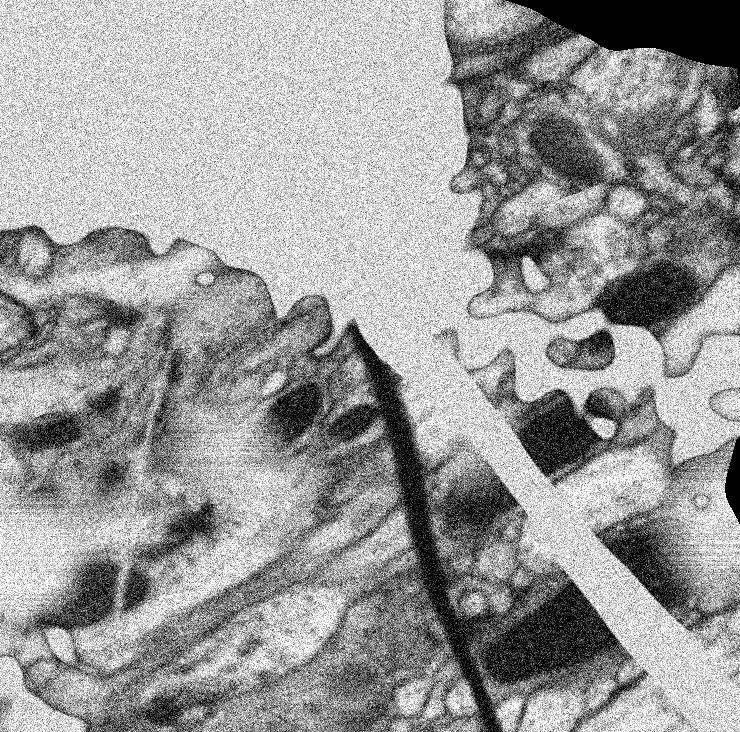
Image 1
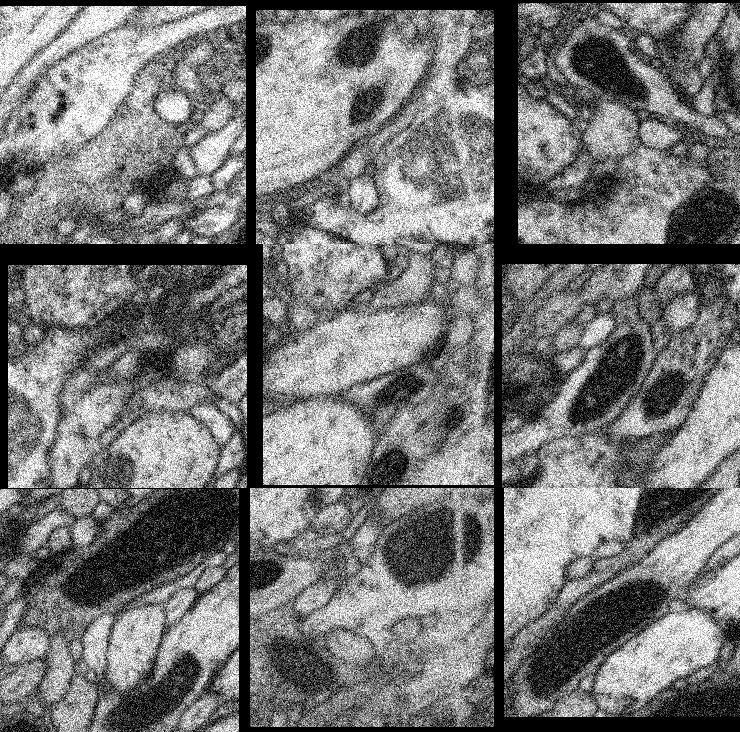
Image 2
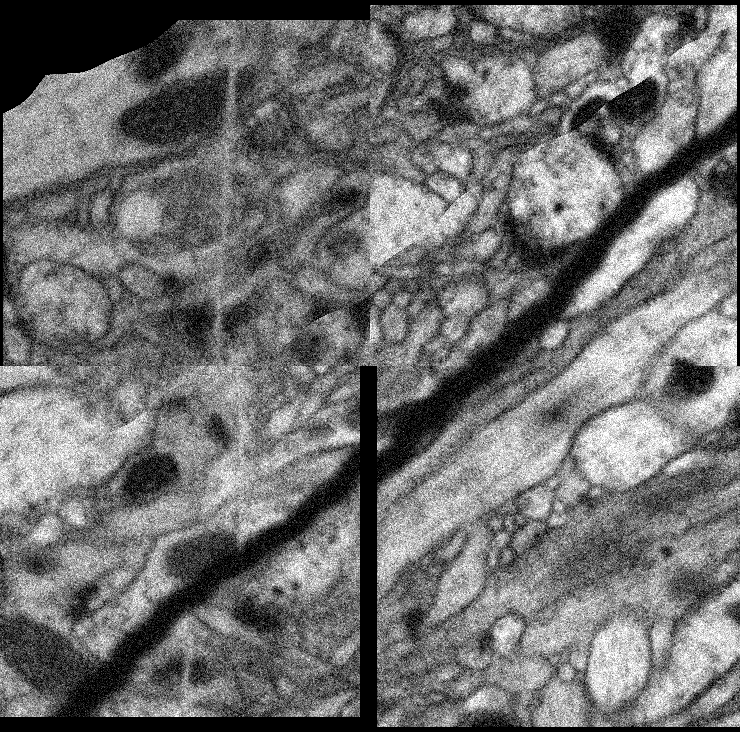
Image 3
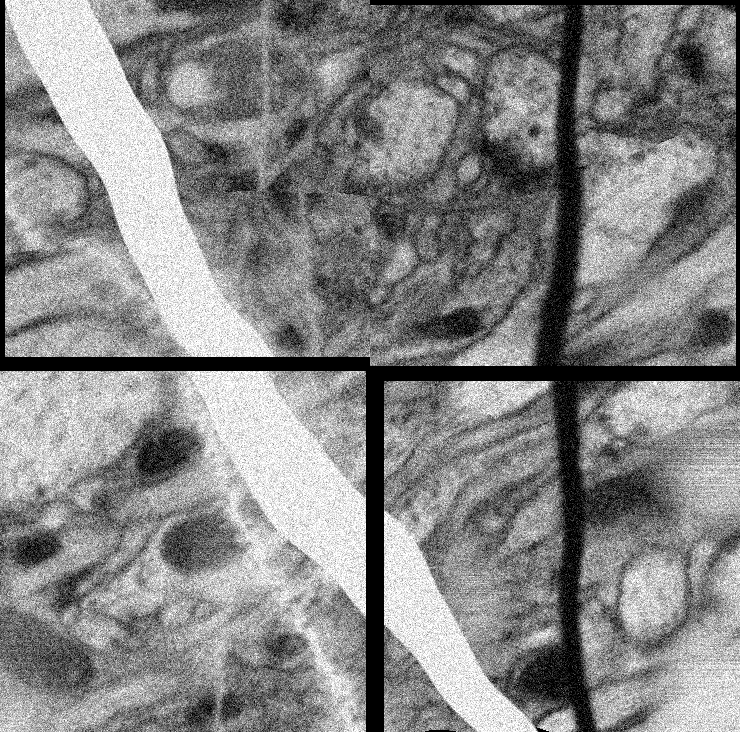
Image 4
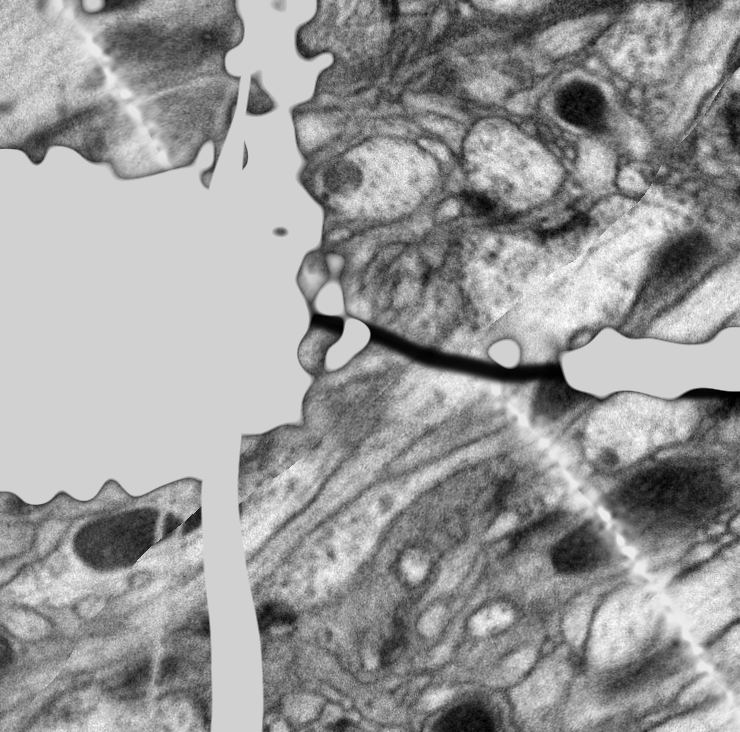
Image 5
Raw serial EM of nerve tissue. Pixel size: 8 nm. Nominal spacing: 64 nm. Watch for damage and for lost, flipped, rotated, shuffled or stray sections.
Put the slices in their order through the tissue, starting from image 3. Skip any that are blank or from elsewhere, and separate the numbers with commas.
3, 4, 5, 2, 1

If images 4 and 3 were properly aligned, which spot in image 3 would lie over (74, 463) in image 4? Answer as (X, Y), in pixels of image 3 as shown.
(63, 482)

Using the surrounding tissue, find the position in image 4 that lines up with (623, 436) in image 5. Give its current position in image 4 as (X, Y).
(658, 411)

